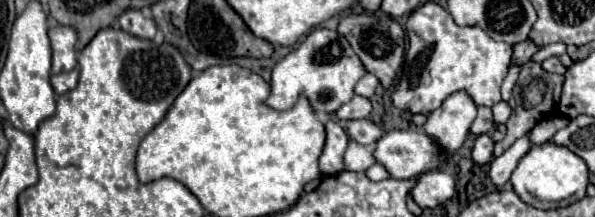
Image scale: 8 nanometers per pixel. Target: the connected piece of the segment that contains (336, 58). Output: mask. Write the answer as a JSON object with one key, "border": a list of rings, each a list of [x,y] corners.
{"border":[[[316,28],[296,50],[292,50],[272,68],[272,90],[266,104],[274,110],[288,110],[296,104],[300,94],[304,94],[310,100],[312,110],[320,116],[326,116],[336,112],[344,102],[354,96],[354,86],[364,74],[364,66],[360,64],[360,60],[356,60],[356,54],[352,52],[344,36],[334,30]]]}

